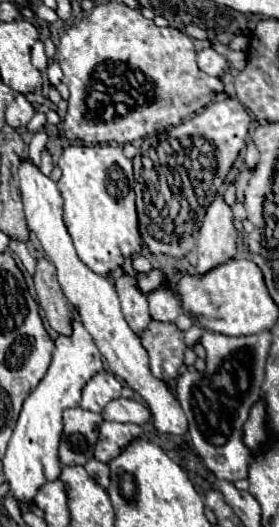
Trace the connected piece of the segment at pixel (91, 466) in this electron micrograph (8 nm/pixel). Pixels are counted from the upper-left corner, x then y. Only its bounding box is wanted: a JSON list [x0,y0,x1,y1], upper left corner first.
[85,458,109,488]

